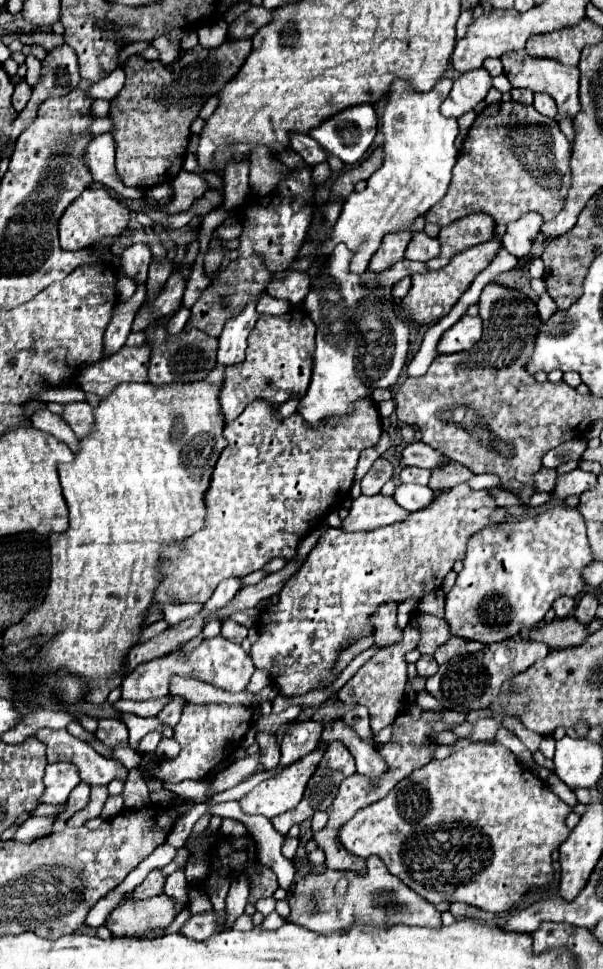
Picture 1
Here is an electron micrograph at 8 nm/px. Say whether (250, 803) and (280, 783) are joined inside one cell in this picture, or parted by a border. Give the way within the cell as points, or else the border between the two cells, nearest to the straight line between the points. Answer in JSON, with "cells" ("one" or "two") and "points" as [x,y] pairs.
{"cells":"one","points":[[265,798]]}

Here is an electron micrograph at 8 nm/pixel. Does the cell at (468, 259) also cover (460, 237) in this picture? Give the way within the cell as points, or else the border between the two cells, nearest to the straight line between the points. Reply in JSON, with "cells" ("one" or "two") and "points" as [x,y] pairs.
{"cells":"two","points":[[427,270],[440,270],[449,263],[449,260],[455,254],[481,244],[481,242],[489,241],[494,237]]}

